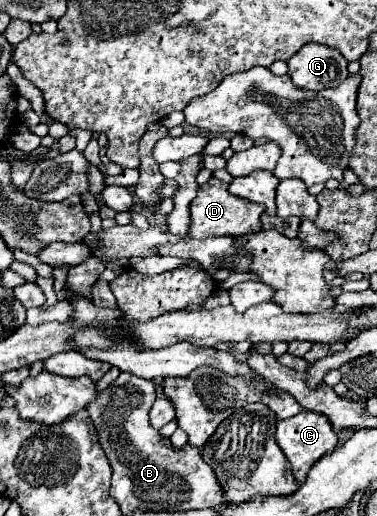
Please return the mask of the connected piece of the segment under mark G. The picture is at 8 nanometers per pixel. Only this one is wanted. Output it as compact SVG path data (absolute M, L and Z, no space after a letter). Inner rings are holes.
M304 44L288 60L288 76L298 88L336 88L348 78L346 66L348 62L338 48L322 44Z

